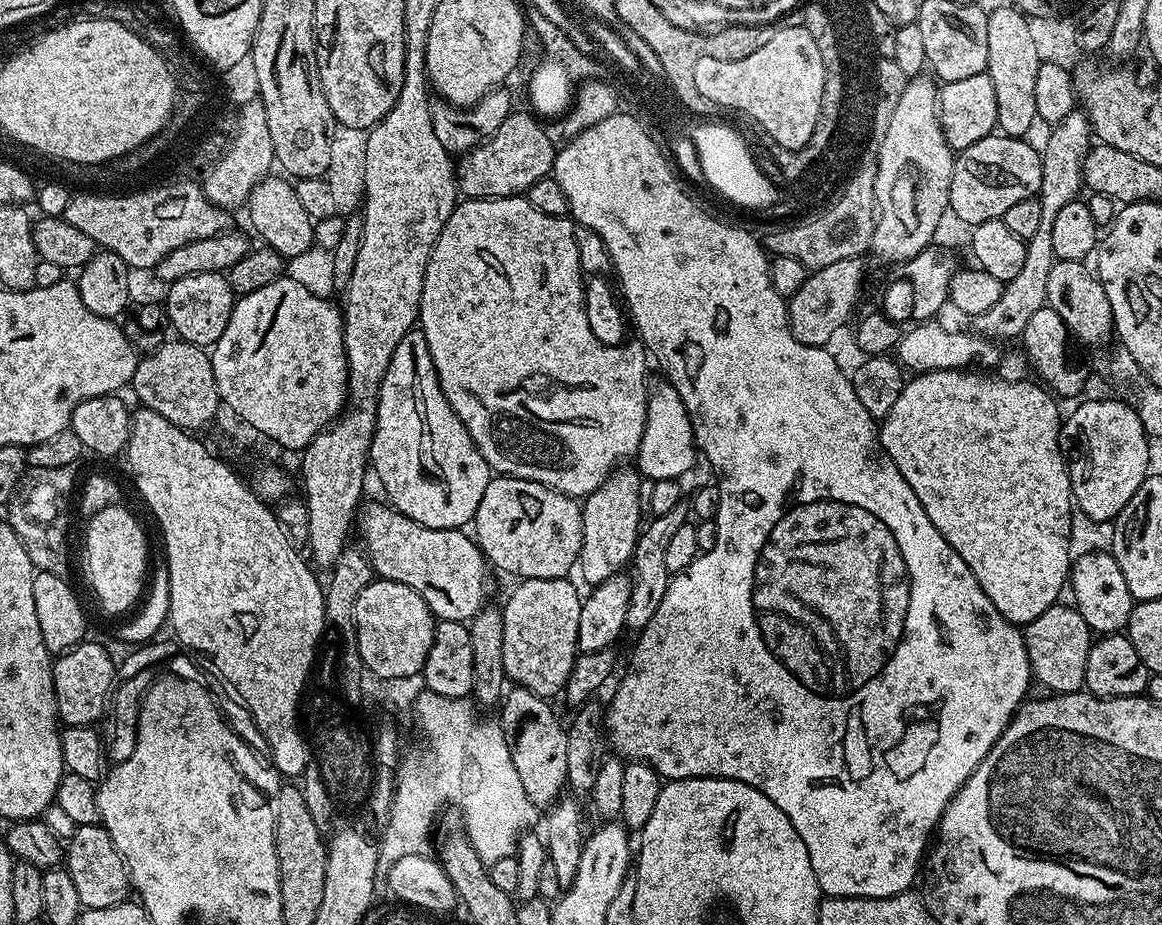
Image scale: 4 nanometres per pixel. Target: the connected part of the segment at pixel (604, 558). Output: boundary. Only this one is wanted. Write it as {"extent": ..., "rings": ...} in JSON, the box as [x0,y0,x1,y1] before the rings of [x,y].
{"extent":[578,467,642,586],"rings":[[[617,467],[582,504],[582,550],[578,573],[588,586],[606,582],[606,578],[623,573],[629,567],[632,551],[640,536],[642,519],[642,477],[635,467]]]}

